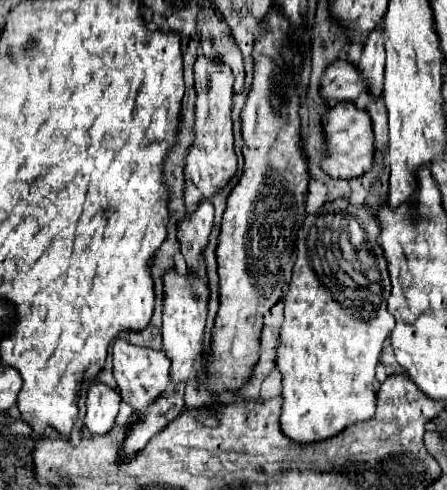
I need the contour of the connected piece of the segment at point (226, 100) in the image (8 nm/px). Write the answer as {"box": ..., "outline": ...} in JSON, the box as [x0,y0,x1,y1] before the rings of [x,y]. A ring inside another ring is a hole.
{"box":[184,55,238,213],"outline":[[[198,55],[194,63],[194,89],[196,89],[194,143],[190,145],[188,155],[184,159],[184,177],[186,177],[184,203],[188,213],[192,213],[202,199],[212,199],[236,173],[238,159],[234,153],[232,119],[230,119],[234,93],[232,85],[234,85],[232,71],[220,59]]]}

